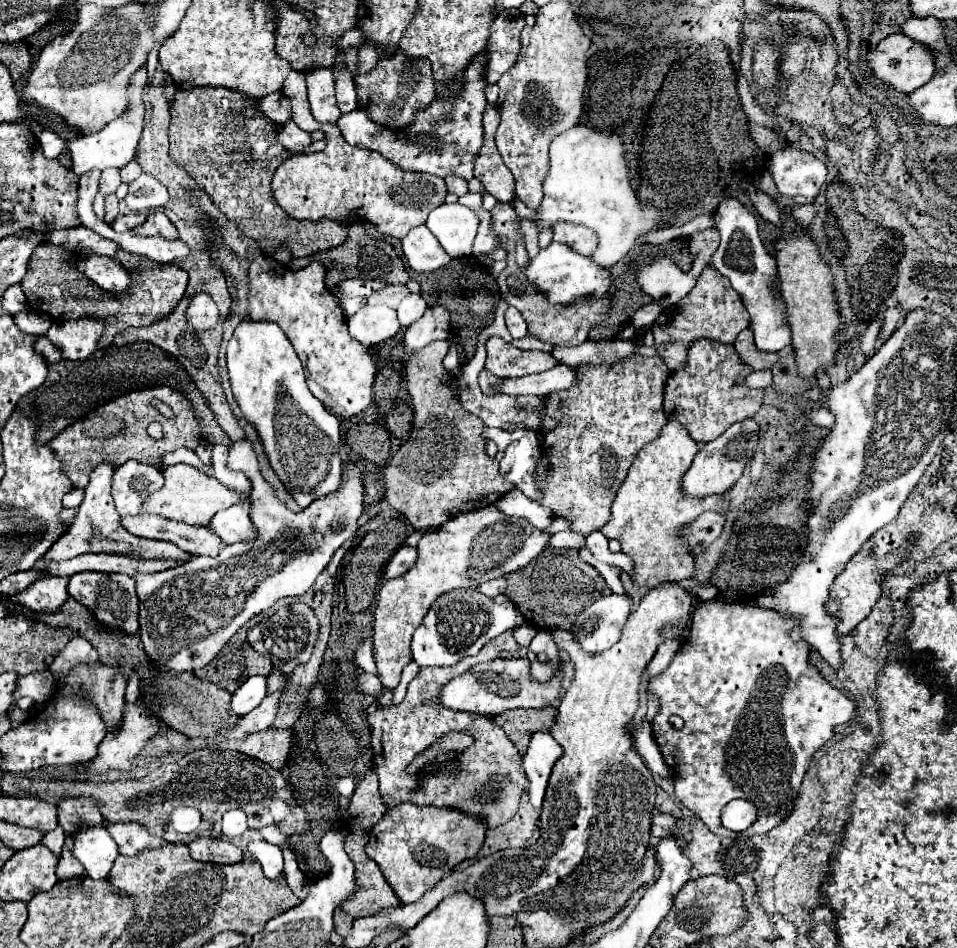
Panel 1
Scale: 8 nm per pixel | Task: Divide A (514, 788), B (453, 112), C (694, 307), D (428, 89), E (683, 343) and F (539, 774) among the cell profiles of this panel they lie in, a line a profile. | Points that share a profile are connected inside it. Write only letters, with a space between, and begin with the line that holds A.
A
B
C E
D
F

